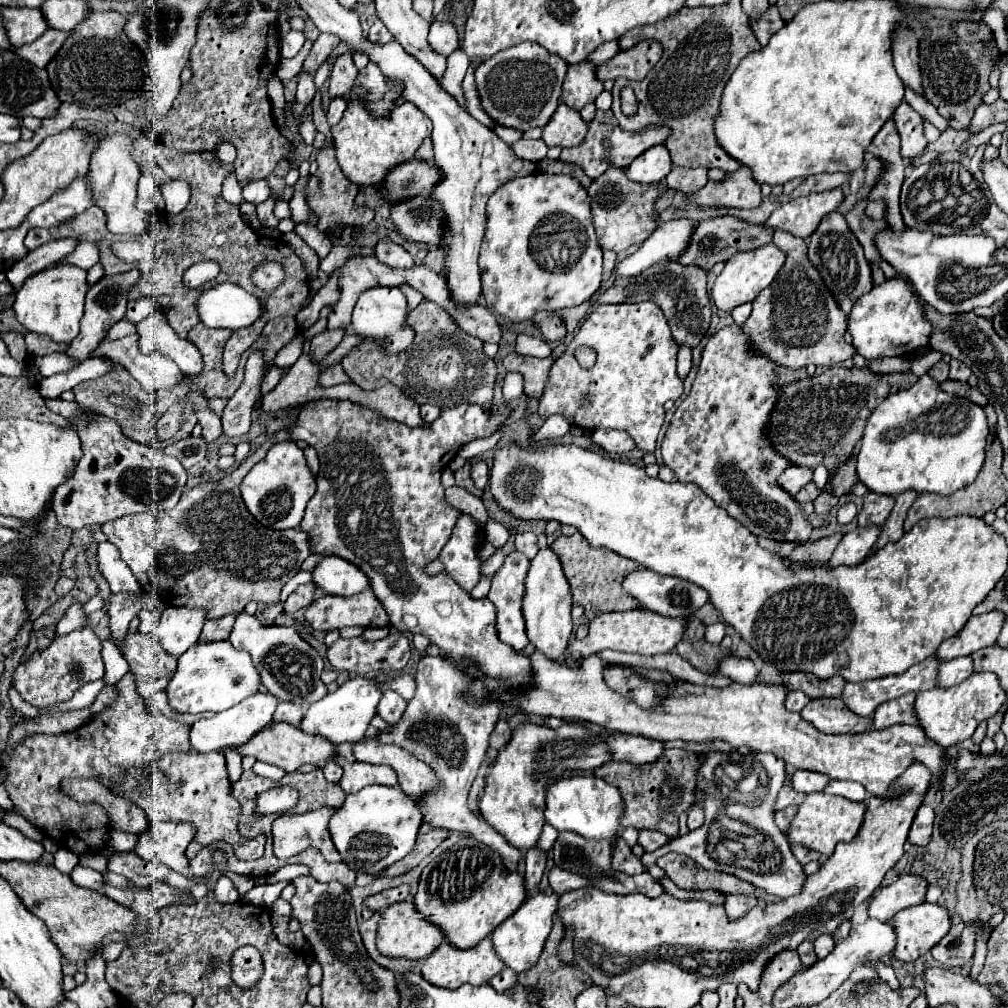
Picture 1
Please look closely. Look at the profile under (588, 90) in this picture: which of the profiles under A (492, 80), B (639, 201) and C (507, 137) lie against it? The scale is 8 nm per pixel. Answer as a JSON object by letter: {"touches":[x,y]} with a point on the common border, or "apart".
{"A":{"touches":[562,83]},"B":"apart","C":"apart"}

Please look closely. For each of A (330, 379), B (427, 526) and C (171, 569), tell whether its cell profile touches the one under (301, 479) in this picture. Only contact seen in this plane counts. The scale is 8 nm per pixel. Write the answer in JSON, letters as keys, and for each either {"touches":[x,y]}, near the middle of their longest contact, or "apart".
{"A":"apart","B":{"touches":[308,501]},"C":{"touches":[244,501]}}

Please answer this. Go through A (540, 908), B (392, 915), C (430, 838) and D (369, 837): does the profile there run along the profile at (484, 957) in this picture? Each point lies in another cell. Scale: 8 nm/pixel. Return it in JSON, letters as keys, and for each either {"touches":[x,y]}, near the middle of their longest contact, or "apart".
{"A":{"touches":[496,952]},"B":{"touches":[435,948]},"C":"apart","D":"apart"}

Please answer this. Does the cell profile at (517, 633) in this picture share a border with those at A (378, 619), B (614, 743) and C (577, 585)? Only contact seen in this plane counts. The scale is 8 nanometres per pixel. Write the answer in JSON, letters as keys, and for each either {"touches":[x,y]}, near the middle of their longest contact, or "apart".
{"A":"apart","B":"apart","C":"apart"}

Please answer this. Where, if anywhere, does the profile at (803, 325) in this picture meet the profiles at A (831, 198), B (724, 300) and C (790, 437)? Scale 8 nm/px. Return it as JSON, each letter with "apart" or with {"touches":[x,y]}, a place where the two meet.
{"A":{"touches":[790,233]},"B":{"touches":[777,272]},"C":{"touches":[830,366]}}

